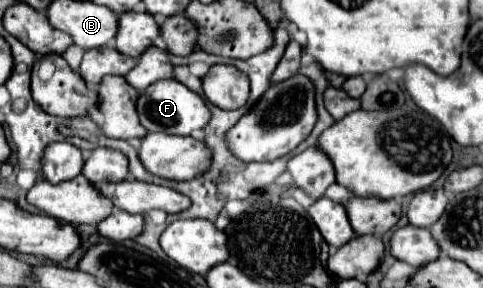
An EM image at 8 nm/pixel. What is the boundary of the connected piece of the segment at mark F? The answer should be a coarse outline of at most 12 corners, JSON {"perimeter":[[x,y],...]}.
{"perimeter":[[175,79],[139,93],[147,131],[189,135],[209,121],[205,101]]}

